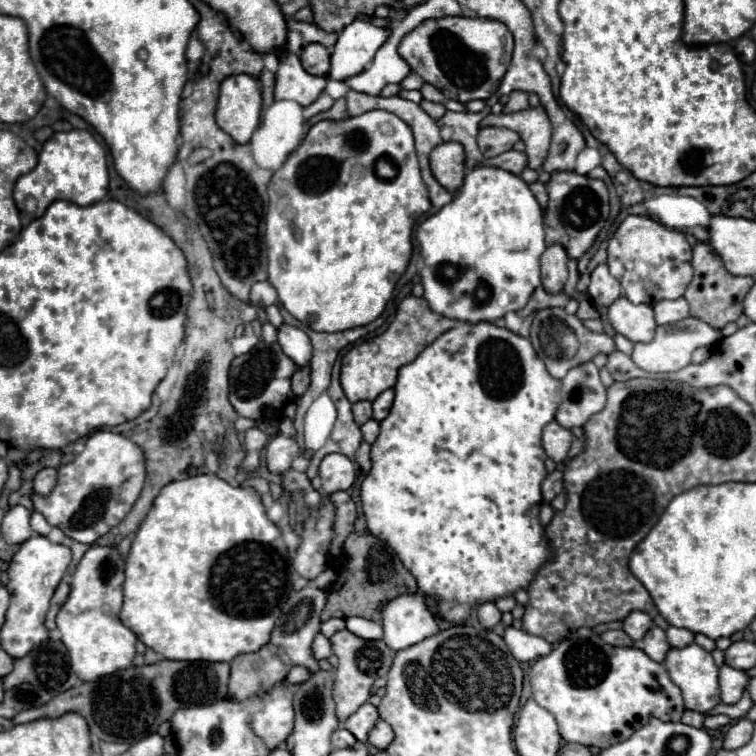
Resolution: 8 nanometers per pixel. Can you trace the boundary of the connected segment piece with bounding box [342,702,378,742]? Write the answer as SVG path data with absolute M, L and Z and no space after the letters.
M362 704L350 718L346 718L344 720L344 728L346 730L350 730L354 736L356 736L356 740L360 740L360 742L366 742L366 738L368 738L368 732L372 730L372 726L376 724L376 720L378 720L378 710L372 706L372 704Z

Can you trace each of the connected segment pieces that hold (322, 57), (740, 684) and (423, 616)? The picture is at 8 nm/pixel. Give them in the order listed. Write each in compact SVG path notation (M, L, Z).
M308 44L300 54L302 66L314 76L326 76L330 70L330 50L322 44Z
M730 666L720 668L720 700L724 704L736 704L748 684L748 676L742 670L734 670Z
M422 592L396 596L382 604L384 642L392 650L402 650L440 632L438 616L428 608Z

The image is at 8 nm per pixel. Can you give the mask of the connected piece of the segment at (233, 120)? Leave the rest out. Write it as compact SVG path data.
M248 74L230 76L220 86L216 108L218 126L228 132L238 144L248 144L260 124L262 96L258 84Z

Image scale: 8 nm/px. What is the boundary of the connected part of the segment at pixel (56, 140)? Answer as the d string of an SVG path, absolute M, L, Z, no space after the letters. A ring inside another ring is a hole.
M70 130L70 132L56 132L52 138L46 140L40 156L38 166L20 176L14 186L14 200L16 206L22 210L28 196L36 200L34 216L42 216L42 212L54 200L70 200L78 206L90 206L100 202L108 192L108 170L104 148L94 140L88 130Z

